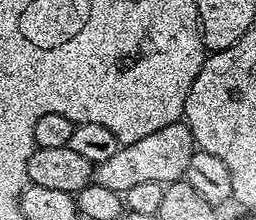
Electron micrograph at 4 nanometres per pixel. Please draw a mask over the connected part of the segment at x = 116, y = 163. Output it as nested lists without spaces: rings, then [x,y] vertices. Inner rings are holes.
[[[184,121],[172,122],[167,124],[167,128],[159,128],[159,132],[151,132],[151,136],[143,136],[143,140],[135,140],[135,144],[118,145],[115,156],[96,163],[95,182],[119,195],[124,195],[125,190],[134,184],[165,186],[170,182],[180,182],[187,172],[187,164],[191,164],[194,149],[193,133],[189,127]]]

